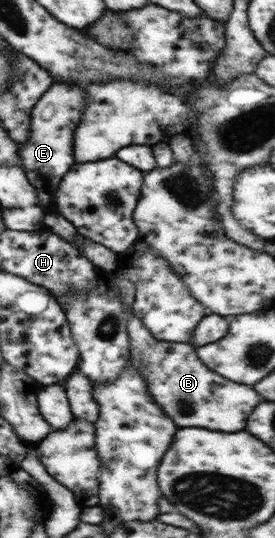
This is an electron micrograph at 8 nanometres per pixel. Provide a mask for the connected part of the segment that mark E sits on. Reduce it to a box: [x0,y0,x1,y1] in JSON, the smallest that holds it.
[19,82,85,216]

